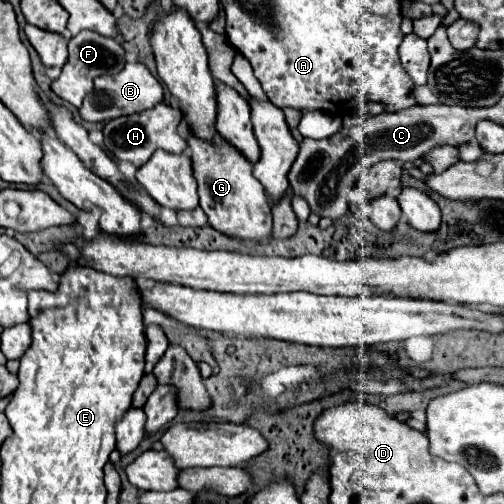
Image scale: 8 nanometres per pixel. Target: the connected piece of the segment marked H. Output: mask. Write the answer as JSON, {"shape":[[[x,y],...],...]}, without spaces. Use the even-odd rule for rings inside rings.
{"shape":[[[160,102],[160,104],[156,104],[154,108],[150,108],[146,112],[108,120],[102,128],[104,146],[116,160],[128,160],[136,168],[140,168],[144,162],[148,162],[148,158],[158,148],[162,148],[166,152],[172,152],[172,154],[180,154],[180,152],[186,150],[186,140],[180,134],[180,122],[182,122],[180,110]]]}

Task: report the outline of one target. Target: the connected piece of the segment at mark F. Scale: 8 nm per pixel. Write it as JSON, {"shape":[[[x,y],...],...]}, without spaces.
{"shape":[[[80,32],[76,36],[72,36],[68,40],[68,60],[62,68],[62,74],[58,80],[54,80],[50,84],[52,92],[56,96],[60,96],[62,100],[70,102],[72,106],[80,108],[82,104],[82,98],[92,92],[92,80],[96,76],[102,76],[102,74],[114,74],[114,72],[120,72],[124,68],[124,48],[112,40],[112,38],[104,38],[96,32]]]}

